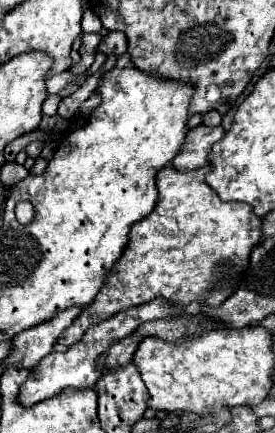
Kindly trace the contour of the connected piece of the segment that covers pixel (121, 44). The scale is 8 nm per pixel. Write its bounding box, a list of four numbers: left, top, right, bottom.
[97,31,127,55]

